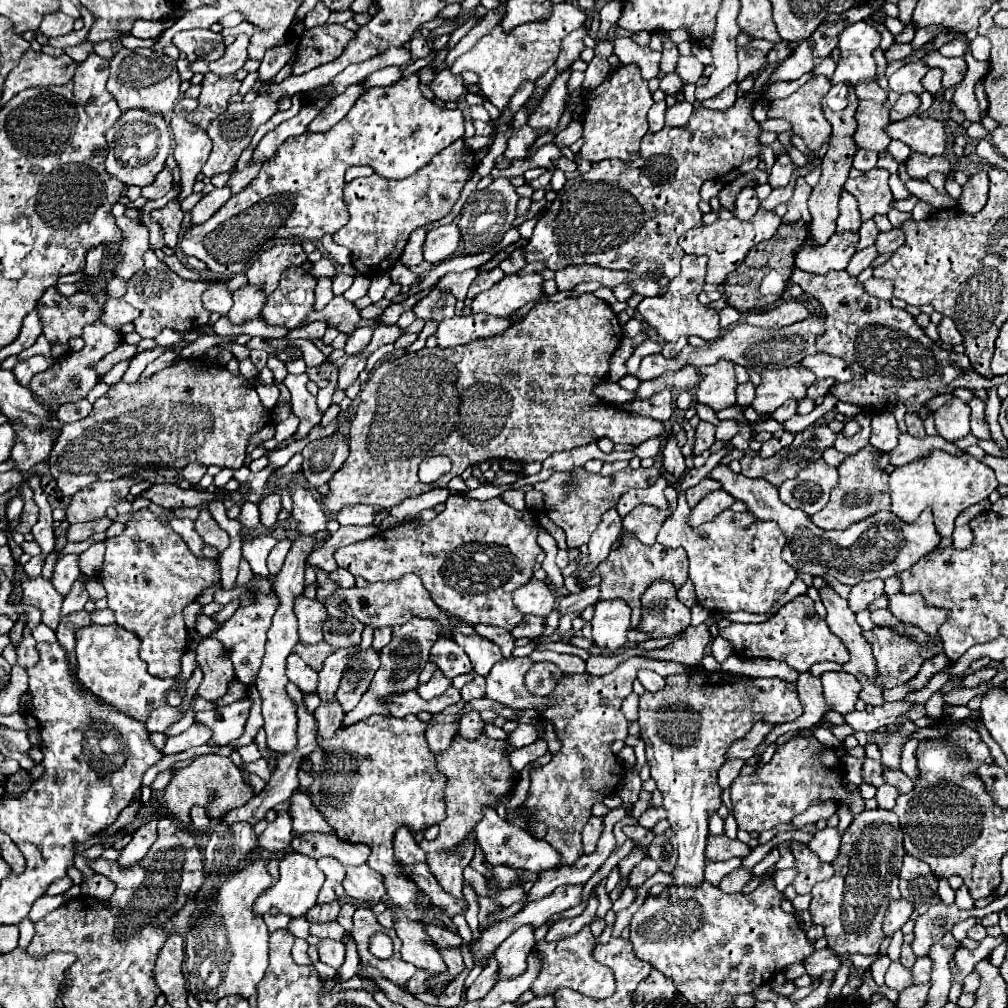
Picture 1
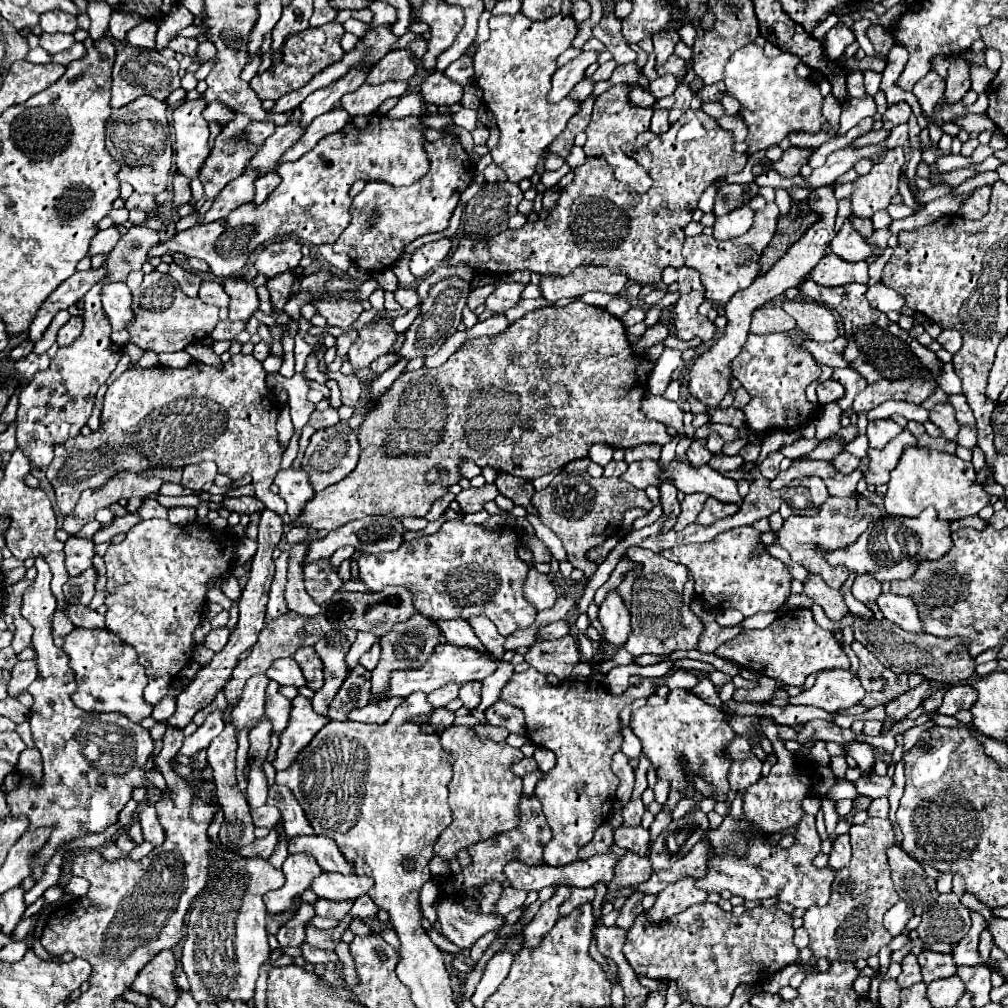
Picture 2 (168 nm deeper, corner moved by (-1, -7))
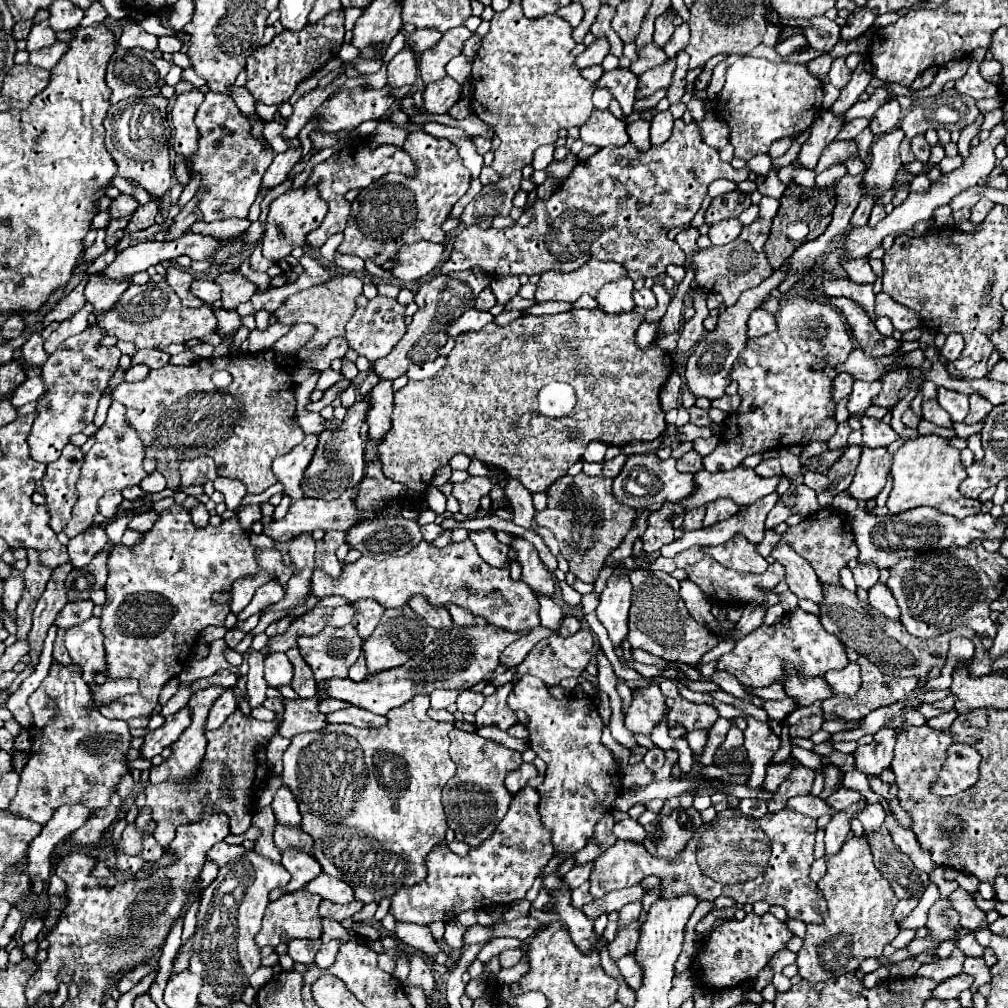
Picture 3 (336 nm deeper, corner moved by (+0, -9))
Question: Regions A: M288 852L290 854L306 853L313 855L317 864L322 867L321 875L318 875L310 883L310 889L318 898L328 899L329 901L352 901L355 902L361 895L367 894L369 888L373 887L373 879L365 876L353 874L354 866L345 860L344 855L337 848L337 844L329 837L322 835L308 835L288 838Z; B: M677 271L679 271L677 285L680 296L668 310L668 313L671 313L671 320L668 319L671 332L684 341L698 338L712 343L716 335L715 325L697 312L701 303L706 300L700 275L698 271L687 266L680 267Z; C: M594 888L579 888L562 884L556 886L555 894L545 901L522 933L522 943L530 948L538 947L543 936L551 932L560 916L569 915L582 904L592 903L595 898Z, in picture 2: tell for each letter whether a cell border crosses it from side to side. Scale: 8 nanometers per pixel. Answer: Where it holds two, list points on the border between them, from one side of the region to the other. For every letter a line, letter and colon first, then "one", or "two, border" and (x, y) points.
A: two, border (322, 872), (330, 871), (352, 874)
B: one
C: two, border (571, 886), (569, 896), (560, 905), (560, 915)

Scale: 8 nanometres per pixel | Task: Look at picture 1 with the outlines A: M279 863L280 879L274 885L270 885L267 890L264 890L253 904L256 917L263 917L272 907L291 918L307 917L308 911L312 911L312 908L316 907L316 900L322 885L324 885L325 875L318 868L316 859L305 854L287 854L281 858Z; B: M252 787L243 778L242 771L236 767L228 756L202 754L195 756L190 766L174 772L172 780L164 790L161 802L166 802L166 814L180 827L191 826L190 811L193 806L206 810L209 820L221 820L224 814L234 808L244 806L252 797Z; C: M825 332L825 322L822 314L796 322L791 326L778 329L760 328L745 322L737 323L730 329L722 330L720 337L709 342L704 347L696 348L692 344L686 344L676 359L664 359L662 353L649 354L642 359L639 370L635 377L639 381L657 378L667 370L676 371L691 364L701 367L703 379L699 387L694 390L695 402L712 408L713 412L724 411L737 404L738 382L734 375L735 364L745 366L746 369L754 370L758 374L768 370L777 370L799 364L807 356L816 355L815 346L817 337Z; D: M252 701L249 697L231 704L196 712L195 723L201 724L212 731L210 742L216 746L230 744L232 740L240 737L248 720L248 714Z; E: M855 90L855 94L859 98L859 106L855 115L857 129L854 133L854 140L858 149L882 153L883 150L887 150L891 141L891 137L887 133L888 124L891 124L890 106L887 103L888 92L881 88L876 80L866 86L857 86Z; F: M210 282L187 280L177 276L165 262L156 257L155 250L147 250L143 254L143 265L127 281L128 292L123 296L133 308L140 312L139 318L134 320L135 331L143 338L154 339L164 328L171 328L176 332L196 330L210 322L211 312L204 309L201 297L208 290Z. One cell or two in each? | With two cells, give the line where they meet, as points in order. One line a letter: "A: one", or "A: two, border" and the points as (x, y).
A: one
B: one
C: two, border (734, 365), (727, 359), (721, 358), (714, 363), (701, 367)
D: one
E: two, border (859, 101), (870, 99), (887, 104)
F: one

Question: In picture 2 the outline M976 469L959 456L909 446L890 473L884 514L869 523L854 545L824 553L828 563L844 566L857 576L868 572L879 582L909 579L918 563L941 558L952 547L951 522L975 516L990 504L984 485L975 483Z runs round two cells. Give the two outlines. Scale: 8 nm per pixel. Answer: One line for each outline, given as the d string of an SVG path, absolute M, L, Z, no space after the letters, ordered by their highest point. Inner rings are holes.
M909 446L901 454L899 464L890 473L887 493L884 495L884 511L886 514L905 517L918 516L923 509L933 507L937 510L939 519L954 521L966 517L975 516L985 506L990 504L990 495L984 490L984 485L975 483L976 469L968 461L961 460L959 456L949 455L941 451L931 451L925 447Z
M933 507L923 509L914 517L884 514L869 523L854 545L824 553L824 557L828 563L841 564L857 576L868 572L879 582L909 579L916 572L918 563L941 558L952 547L951 522L939 519Z

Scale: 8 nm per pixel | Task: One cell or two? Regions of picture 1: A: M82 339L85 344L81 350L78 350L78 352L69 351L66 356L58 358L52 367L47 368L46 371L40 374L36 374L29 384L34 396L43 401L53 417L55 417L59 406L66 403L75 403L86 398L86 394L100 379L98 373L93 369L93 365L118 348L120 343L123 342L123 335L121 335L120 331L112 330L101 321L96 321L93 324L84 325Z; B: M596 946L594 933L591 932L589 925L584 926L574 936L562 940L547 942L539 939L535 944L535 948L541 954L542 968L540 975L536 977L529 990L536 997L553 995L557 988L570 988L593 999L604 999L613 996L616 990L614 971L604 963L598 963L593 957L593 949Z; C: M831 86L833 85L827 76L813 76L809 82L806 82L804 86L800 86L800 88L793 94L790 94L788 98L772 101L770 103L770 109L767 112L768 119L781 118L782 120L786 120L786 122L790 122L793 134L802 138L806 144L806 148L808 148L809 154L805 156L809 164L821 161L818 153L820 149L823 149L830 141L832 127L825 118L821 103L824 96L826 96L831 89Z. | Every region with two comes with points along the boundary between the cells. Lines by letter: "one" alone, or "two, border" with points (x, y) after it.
A: one
B: one
C: one

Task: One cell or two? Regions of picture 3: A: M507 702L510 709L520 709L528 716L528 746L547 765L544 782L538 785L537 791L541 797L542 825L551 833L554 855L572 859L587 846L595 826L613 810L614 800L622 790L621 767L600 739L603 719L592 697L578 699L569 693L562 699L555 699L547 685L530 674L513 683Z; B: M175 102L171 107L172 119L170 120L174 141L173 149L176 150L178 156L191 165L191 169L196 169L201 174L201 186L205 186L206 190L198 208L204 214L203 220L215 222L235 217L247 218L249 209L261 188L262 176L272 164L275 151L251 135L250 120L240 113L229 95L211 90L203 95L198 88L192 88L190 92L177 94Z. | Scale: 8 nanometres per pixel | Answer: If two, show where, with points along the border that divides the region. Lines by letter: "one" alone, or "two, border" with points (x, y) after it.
A: one
B: two, border (205, 95), (194, 114), (194, 123), (199, 132), (199, 140), (196, 152), (189, 162)

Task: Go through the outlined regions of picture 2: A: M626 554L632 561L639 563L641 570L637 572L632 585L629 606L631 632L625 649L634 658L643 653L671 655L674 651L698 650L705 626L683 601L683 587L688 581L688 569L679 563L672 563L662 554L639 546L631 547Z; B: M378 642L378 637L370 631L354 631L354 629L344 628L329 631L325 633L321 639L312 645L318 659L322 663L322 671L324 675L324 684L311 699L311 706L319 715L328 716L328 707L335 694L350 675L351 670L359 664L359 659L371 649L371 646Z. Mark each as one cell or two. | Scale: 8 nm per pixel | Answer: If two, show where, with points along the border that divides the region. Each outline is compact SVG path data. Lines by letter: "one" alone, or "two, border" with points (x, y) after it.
A: one
B: two, border (357, 632), (345, 658), (350, 670)

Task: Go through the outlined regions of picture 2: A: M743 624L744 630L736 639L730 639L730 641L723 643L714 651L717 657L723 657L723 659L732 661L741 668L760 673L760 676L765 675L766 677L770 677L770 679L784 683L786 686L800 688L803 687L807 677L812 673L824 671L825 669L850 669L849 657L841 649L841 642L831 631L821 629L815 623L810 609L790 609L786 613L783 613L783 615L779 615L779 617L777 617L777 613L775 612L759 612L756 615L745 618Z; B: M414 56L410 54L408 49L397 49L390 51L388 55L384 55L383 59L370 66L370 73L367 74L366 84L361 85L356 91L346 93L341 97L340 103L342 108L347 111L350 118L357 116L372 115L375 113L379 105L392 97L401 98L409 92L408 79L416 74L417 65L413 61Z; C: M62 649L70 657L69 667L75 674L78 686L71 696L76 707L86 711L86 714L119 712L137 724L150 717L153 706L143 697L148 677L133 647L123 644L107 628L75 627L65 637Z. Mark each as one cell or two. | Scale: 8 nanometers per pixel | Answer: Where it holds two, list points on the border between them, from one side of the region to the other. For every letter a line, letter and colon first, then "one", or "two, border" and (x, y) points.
A: two, border (776, 616), (763, 628), (744, 629)
B: two, border (407, 81), (389, 80), (380, 84), (366, 84)
C: one

